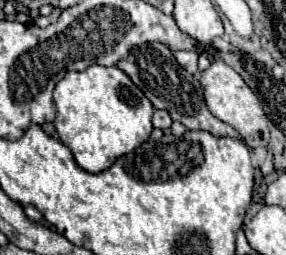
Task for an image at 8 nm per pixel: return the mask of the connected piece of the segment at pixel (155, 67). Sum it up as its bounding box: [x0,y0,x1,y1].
[118,42,240,140]

